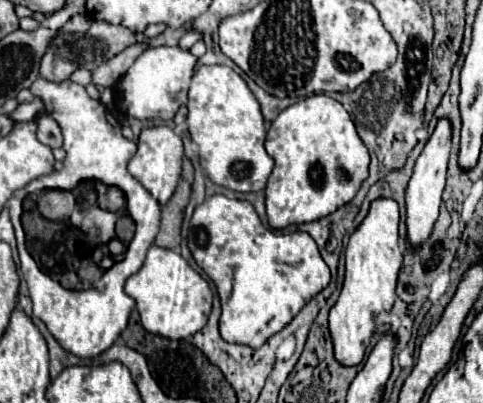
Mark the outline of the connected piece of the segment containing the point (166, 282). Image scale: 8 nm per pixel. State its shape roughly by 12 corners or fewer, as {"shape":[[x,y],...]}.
{"shape":[[152,245],[124,285],[146,331],[186,339],[212,311],[208,283]]}

